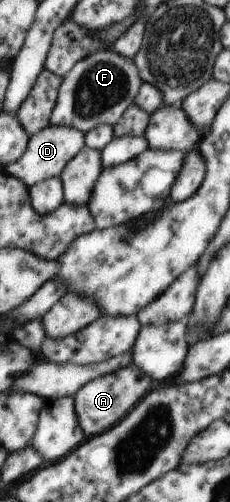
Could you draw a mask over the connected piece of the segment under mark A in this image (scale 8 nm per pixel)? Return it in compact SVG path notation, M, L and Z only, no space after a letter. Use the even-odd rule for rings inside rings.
M134 364L120 367L112 373L106 373L106 375L93 379L92 382L85 383L72 397L78 427L82 429L85 438L104 433L109 427L124 418L126 411L132 410L134 403L140 401L144 393L148 393L153 386L155 384L152 379L141 373Z

